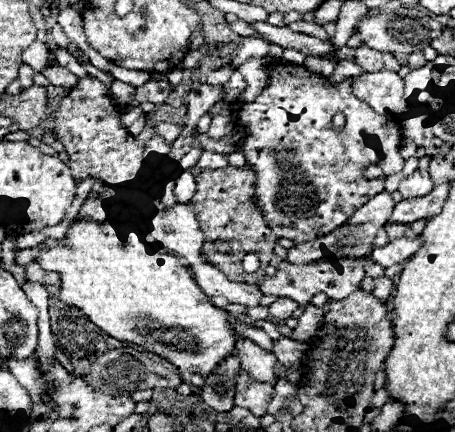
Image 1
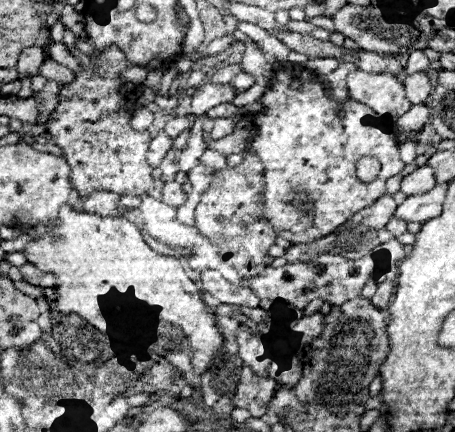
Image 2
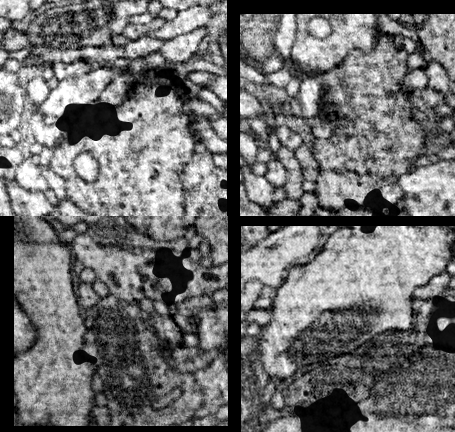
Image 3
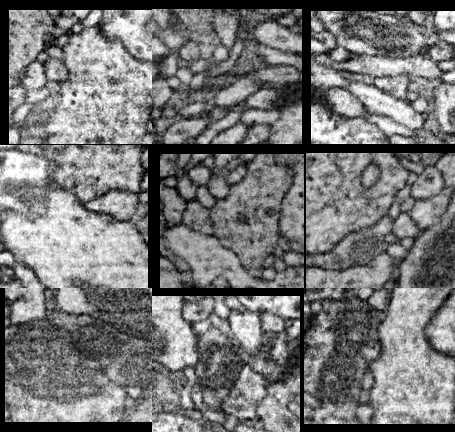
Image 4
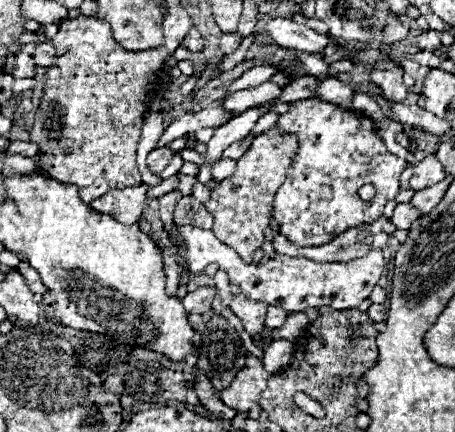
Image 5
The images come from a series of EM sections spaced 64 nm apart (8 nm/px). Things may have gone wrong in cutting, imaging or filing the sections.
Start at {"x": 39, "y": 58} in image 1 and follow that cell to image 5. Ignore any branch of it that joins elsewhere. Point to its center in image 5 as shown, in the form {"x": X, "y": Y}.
{"x": 25, "y": 63}

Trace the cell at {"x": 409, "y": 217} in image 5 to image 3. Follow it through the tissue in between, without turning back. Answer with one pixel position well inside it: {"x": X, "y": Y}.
{"x": 68, "y": 217}

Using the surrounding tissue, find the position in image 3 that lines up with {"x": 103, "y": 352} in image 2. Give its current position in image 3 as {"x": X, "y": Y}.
{"x": 364, "y": 361}

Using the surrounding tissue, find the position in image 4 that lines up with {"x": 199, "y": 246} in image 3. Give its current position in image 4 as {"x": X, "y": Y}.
{"x": 277, "y": 261}

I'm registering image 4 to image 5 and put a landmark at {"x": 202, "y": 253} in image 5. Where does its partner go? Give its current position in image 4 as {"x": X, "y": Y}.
{"x": 210, "y": 262}

